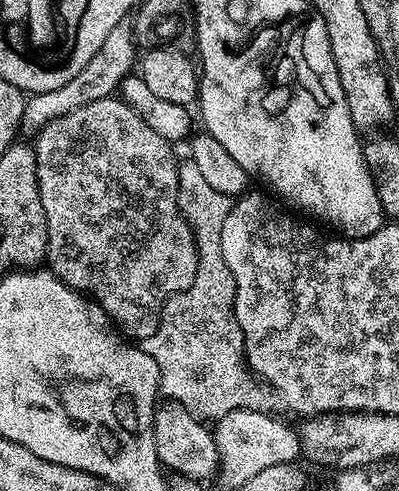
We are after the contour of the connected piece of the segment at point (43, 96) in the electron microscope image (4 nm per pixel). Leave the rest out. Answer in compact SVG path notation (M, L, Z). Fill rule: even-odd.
M125 22L114 26L114 30L106 34L106 42L102 42L98 54L94 54L94 58L90 58L90 62L82 66L82 71L74 78L70 78L70 82L66 82L66 86L58 86L58 90L34 92L25 99L21 129L25 133L28 131L29 134L38 133L54 118L62 118L62 114L70 114L70 110L78 110L78 106L98 102L113 95L119 89L121 80L133 71L137 60L138 49L132 36L131 23Z

